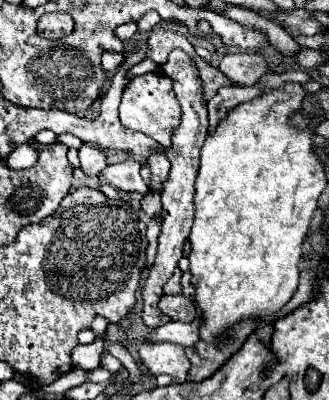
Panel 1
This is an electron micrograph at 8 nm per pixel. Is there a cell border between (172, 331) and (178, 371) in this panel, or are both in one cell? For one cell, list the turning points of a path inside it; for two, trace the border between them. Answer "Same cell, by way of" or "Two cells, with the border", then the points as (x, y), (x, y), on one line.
Two cells, with the border (143, 342), (165, 341), (166, 343), (180, 344), (185, 349)

